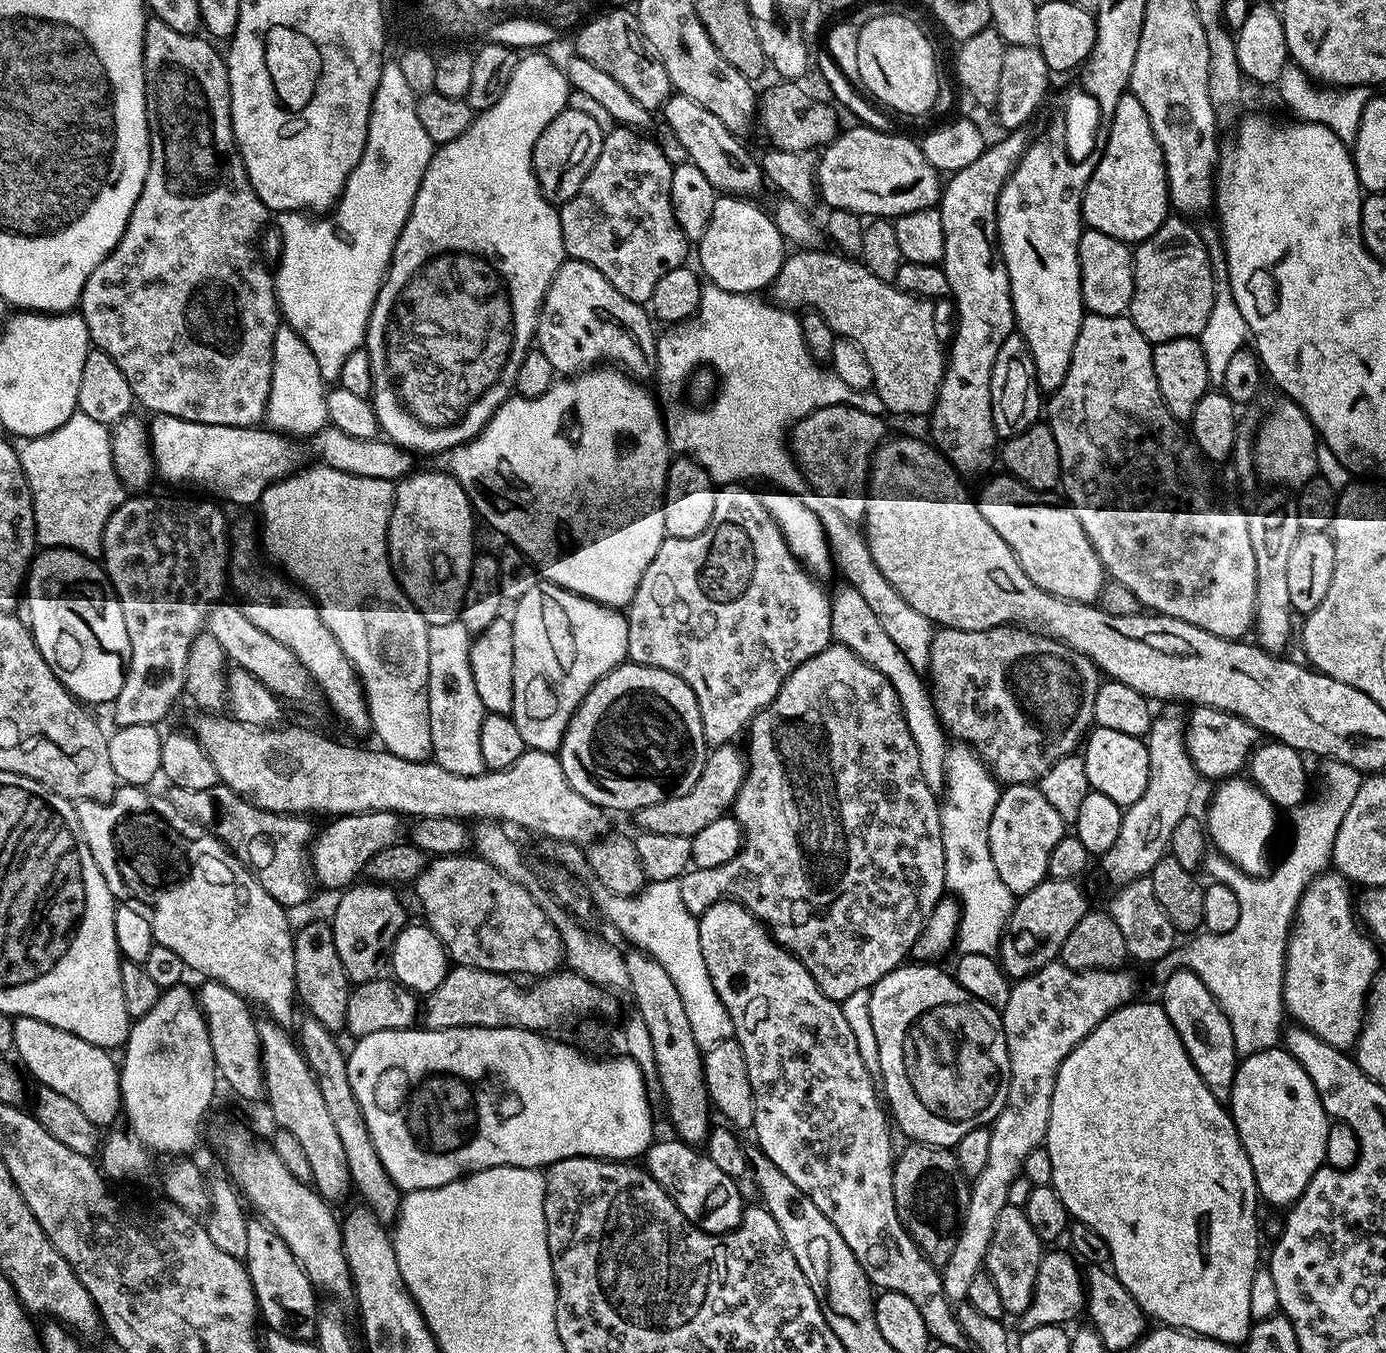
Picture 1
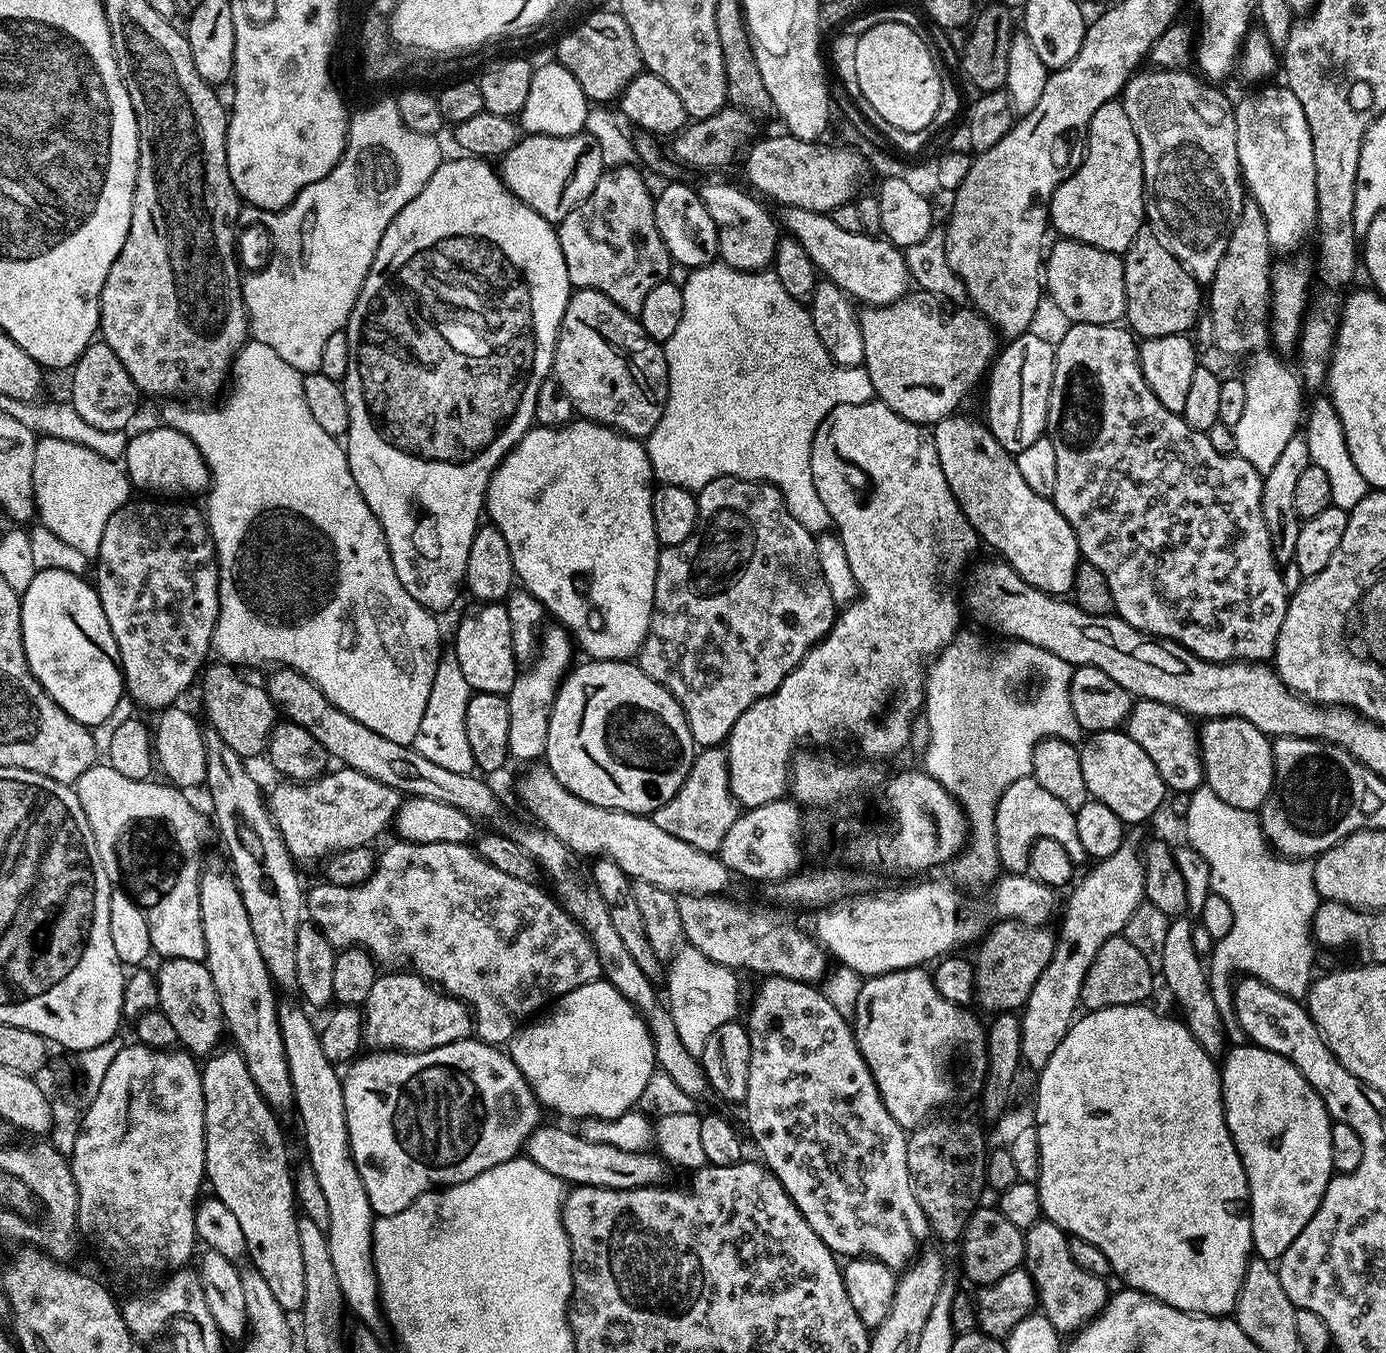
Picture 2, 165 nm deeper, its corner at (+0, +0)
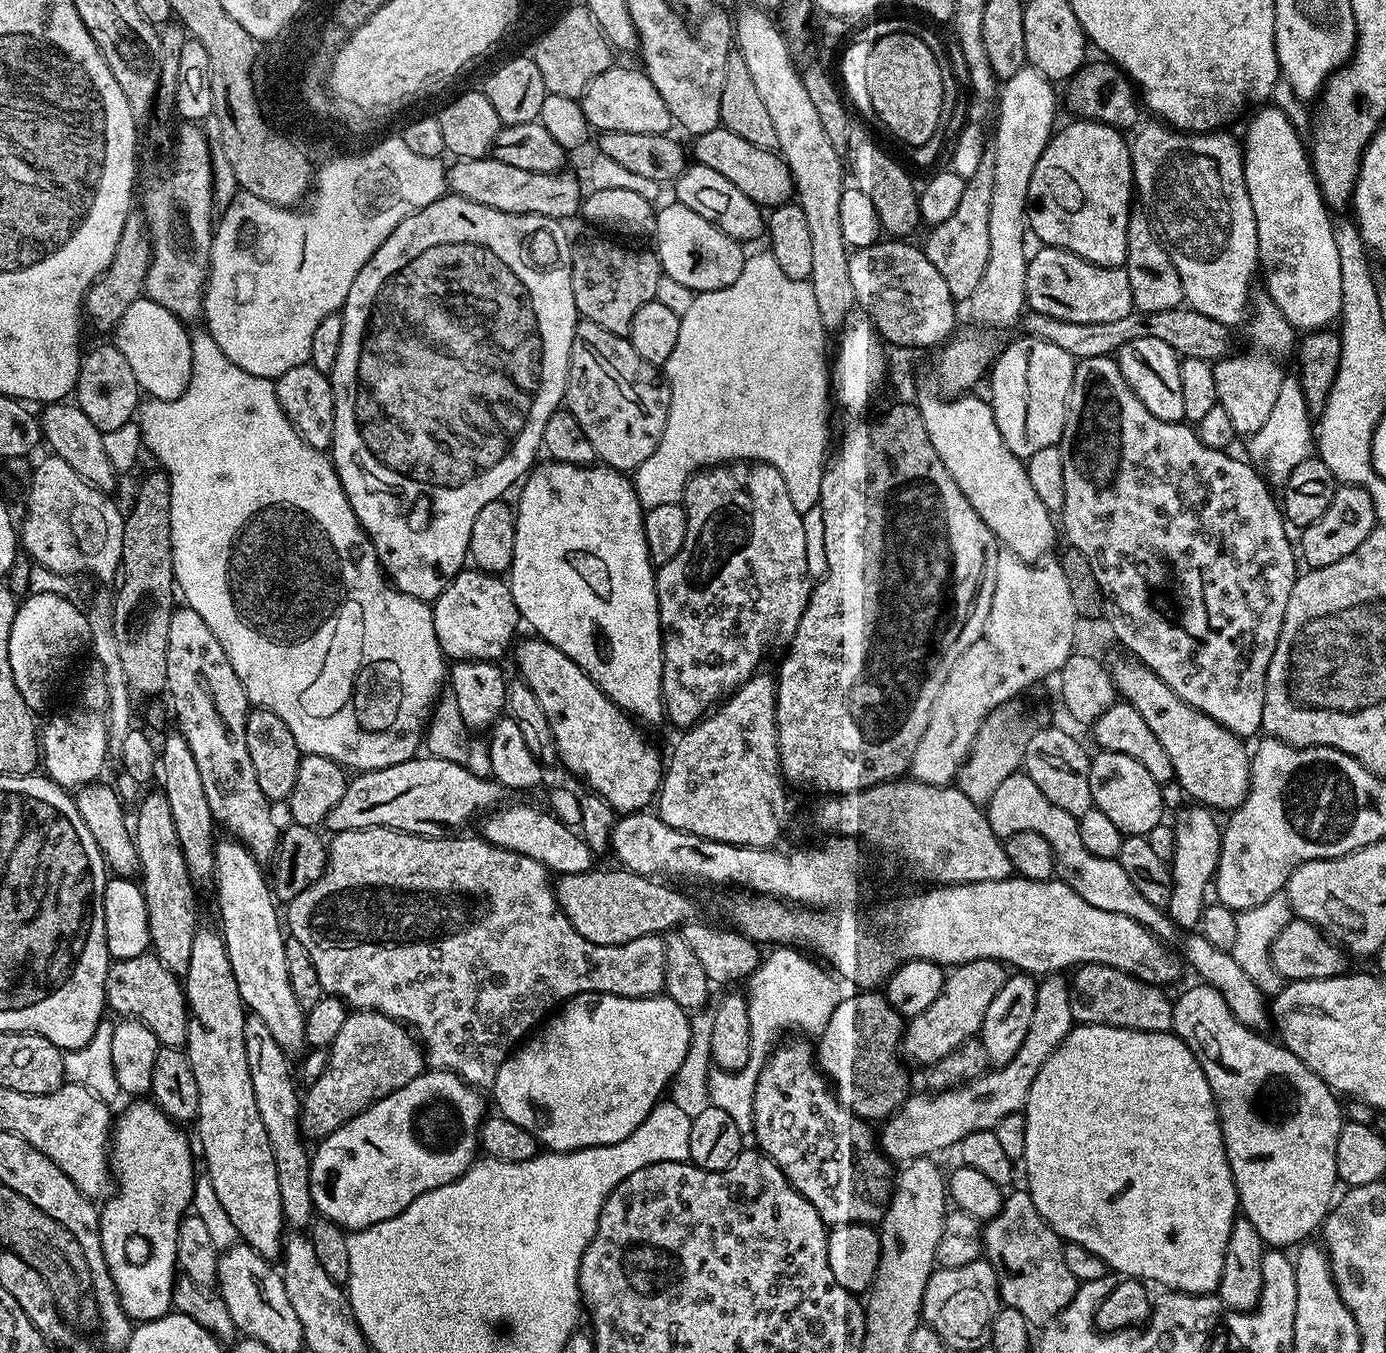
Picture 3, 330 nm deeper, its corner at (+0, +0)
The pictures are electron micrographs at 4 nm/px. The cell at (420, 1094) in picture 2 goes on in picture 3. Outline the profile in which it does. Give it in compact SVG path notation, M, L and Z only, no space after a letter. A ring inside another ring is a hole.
M425 1070L419 1076L414 1077L410 1082L390 1094L386 1094L381 1100L363 1108L356 1113L352 1119L345 1122L338 1130L334 1130L323 1140L315 1145L311 1153L312 1165L310 1166L310 1194L312 1195L312 1207L323 1219L333 1220L345 1230L355 1230L357 1228L369 1228L372 1224L386 1218L394 1218L414 1202L422 1194L434 1190L438 1186L446 1186L454 1182L465 1170L477 1159L478 1156L478 1124L472 1121L472 1116L468 1113L468 1092L469 1085L465 1084L460 1077L453 1075L447 1070Z

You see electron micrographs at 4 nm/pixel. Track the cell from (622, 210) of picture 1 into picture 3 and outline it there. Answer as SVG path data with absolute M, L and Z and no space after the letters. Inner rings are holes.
M588 240L572 249L572 289L576 311L584 320L610 330L615 336L627 336L634 314L656 299L662 279L660 260L655 251L627 248L612 240Z

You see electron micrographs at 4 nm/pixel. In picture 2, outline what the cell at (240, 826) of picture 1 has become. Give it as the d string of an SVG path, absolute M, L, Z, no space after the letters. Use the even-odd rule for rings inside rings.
M337 767L316 780L307 782L280 782L267 797L266 803L272 820L278 826L282 838L286 842L288 852L297 862L303 860L323 861L342 850L350 850L354 846L371 845L375 836L384 832L384 827L391 825L396 819L396 812L402 803L402 794L394 790L394 786L386 786L386 782L378 782L366 774L353 768Z

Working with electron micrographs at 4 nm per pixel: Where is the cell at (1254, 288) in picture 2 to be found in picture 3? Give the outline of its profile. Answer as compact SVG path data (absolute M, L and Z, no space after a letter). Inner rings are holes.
M1264 298L1263 300L1257 308L1255 305L1246 324L1248 360L1221 358L1215 361L1212 369L1216 399L1222 406L1222 410L1230 414L1230 422L1234 422L1234 430L1240 438L1252 436L1255 432L1263 433L1266 418L1270 418L1274 410L1274 401L1278 398L1278 390L1282 390L1282 382L1286 378L1286 372L1280 363L1291 352L1293 355L1298 344L1297 329L1293 328L1291 322L1283 316L1282 310L1272 299Z

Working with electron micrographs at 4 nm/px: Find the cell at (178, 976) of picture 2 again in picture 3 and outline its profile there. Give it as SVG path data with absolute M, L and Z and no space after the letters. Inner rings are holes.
M151 951L138 958L112 960L108 965L104 998L120 1018L132 1017L140 1020L159 1038L161 1045L174 1048L188 1039L188 1002L184 999L181 977L171 972Z

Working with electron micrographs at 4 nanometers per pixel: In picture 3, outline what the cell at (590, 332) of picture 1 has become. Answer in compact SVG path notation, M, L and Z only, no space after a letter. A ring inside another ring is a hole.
M594 322L577 323L574 342L568 359L568 389L564 391L566 410L578 418L578 426L586 430L590 446L594 446L596 460L601 465L625 474L642 466L659 444L666 428L667 412L671 402L668 382L657 365L646 362L638 350L634 350L627 336L615 336Z

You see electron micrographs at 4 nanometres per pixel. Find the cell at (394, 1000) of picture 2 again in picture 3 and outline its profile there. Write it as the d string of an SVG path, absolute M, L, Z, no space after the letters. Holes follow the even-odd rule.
M379 1010L349 1011L338 1038L327 1049L327 1064L316 1082L306 1088L300 1106L300 1131L309 1141L319 1142L334 1130L338 1130L363 1108L369 1108L375 1100L398 1090L425 1071L426 1061L417 1037L399 1020Z

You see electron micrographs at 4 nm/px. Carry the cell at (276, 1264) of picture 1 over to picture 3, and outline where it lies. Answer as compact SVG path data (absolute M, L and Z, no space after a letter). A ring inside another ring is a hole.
M197 927L194 946L190 950L190 966L182 974L184 999L188 1002L186 1051L190 1070L194 1070L194 1079L198 1082L198 1114L194 1127L200 1135L204 1160L208 1163L206 1178L214 1186L223 1209L229 1214L237 1237L262 1254L262 1258L275 1261L281 1255L286 1239L282 1198L278 1194L278 1170L274 1170L274 1154L270 1150L270 1138L266 1138L266 1126L262 1126L262 1118L258 1118L254 1082L250 1082L250 1066L246 1063L244 999L242 994L238 994L238 982L234 982L234 970L226 954L224 937L213 928Z

